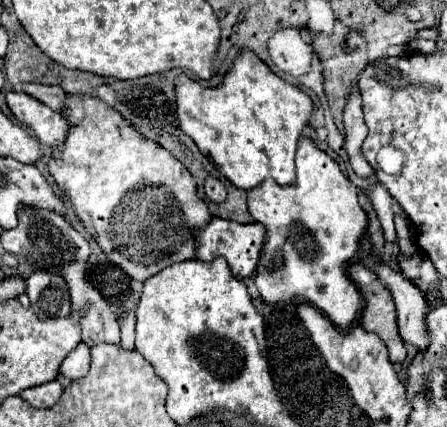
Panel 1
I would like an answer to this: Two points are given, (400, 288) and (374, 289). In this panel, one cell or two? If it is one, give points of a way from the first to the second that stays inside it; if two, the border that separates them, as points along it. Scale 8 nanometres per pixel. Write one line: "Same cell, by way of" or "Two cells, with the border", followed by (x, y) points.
Two cells, with the border (368, 264), (373, 269), (373, 272), (377, 273), (379, 280), (382, 280), (387, 285), (387, 288), (390, 288), (397, 311), (398, 331), (405, 343)

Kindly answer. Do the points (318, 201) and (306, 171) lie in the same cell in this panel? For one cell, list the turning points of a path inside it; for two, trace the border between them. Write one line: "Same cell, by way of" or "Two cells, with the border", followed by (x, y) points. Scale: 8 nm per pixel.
Same cell, by way of (322, 186)

